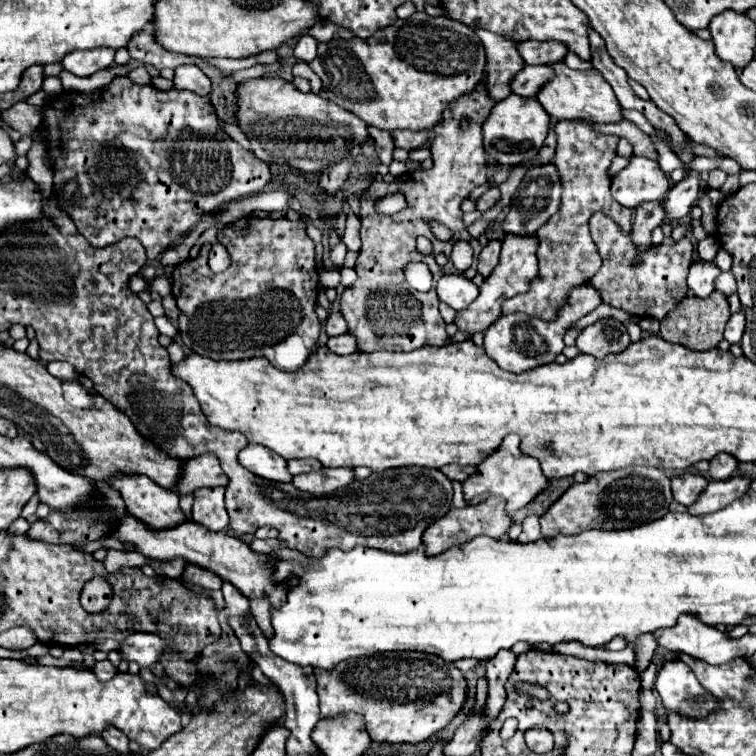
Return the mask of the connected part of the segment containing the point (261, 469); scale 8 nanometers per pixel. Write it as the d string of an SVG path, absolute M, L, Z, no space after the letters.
M247 444L239 452L239 464L245 466L255 476L273 480L273 482L291 482L291 474L287 470L287 462L277 456L273 450L259 446L259 444Z

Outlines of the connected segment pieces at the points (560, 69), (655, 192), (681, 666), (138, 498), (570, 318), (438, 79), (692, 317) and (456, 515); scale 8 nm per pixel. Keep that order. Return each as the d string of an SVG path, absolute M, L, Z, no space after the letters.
M555 62L551 64L553 76L543 84L543 88L537 92L539 104L545 108L545 112L555 118L555 120L589 120L589 122L619 122L623 120L621 116L621 106L617 104L613 88L605 82L601 72L595 68L587 72L571 70L565 62Z
M633 156L629 166L615 174L611 196L625 208L637 208L643 202L661 202L671 188L671 180L655 160Z
M669 660L659 668L655 690L667 710L683 716L703 718L717 708L717 700L703 690L691 668L681 660Z
M121 474L109 478L109 484L121 492L127 512L145 522L149 530L169 530L187 522L187 516L179 508L177 492L157 486L147 476Z
M589 284L573 288L569 294L569 302L559 310L559 316L553 322L545 322L539 318L529 318L523 316L521 312L511 314L511 316L501 316L487 332L485 332L485 352L491 356L491 360L509 372L525 372L535 366L543 366L555 360L557 354L565 348L563 336L565 332L585 314L589 314L593 308L601 304L601 296L597 294L595 288Z
M417 12L409 20L397 20L395 24L377 30L371 38L331 40L317 46L317 56L311 62L313 72L323 80L323 96L341 108L357 114L369 126L381 130L429 130L439 120L443 110L463 94L469 94L483 78L485 48L479 36L451 18L433 18L425 12Z
M715 290L707 298L697 298L689 294L677 304L677 308L667 312L667 316L661 320L659 332L661 332L661 338L665 338L667 342L681 344L691 350L711 350L711 348L717 348L717 344L723 340L723 330L729 316L731 312L729 312L727 296L723 292Z
M491 496L489 500L477 504L477 506L463 506L463 508L451 508L441 520L437 520L435 524L431 524L425 534L423 534L423 544L427 546L427 554L435 556L445 552L445 548L457 546L457 544L465 544L471 538L479 536L479 534L487 534L491 538L501 538L509 528L511 528L513 520L505 514L505 500L501 500L499 496Z

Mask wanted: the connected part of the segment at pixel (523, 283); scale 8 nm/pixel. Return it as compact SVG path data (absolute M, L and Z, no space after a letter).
M511 234L505 236L501 260L499 260L497 268L491 272L489 278L485 278L485 284L481 284L481 288L479 288L479 296L469 304L469 308L457 312L457 316L455 316L455 324L463 334L473 336L475 332L485 332L501 316L503 300L529 290L531 280L539 272L535 250L537 250L535 236L525 236L525 238L523 236L511 236Z

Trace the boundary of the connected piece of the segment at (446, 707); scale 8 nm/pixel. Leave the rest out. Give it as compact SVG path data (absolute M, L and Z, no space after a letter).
M385 652L343 660L333 670L317 668L315 678L321 700L321 716L331 716L331 712L361 712L371 740L377 742L425 742L435 732L447 728L467 700L467 682L463 672L453 662L441 660L441 656L421 652Z

